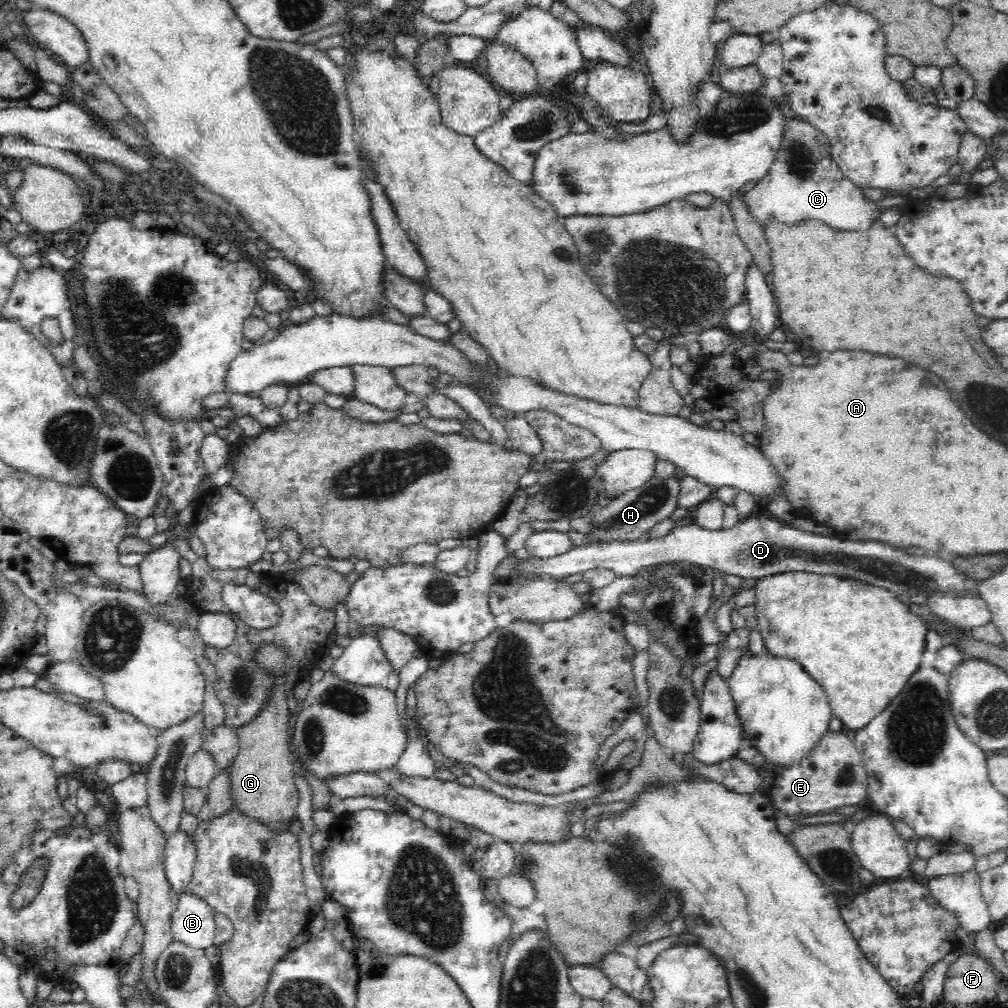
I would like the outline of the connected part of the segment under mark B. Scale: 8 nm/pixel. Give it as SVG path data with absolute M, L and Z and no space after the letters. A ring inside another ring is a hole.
M186 892L179 896L171 916L173 940L201 950L214 945L216 925L212 907L198 896Z

